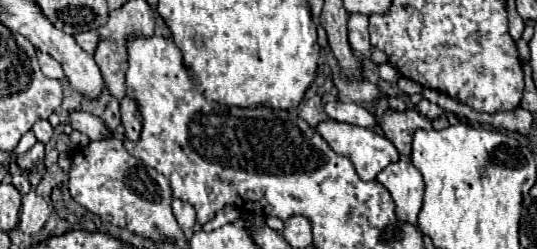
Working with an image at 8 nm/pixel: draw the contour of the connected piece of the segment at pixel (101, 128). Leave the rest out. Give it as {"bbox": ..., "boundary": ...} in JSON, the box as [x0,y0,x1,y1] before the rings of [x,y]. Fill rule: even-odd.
{"bbox":[69,110,109,140],"boundary":[[[69,110],[69,124],[75,130],[87,134],[91,140],[101,140],[101,138],[109,136],[109,130],[105,128],[103,120],[93,116],[93,114],[89,114],[89,112],[83,112],[83,110],[79,110],[79,112],[77,110]]]}

